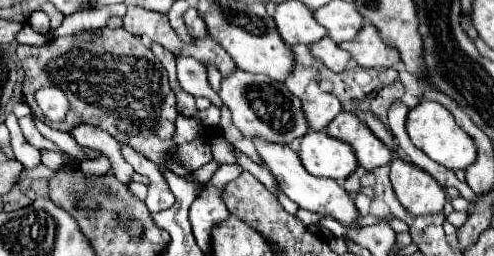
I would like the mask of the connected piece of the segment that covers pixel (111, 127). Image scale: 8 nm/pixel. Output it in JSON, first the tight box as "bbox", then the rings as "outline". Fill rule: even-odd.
{"bbox":[18,28,178,162],"outline":[[[102,28],[90,42],[78,40],[76,36],[62,36],[42,46],[18,46],[18,56],[24,70],[24,98],[40,118],[42,114],[34,100],[38,88],[56,86],[70,102],[70,118],[48,122],[52,128],[66,132],[80,122],[100,126],[118,142],[130,144],[152,162],[160,162],[164,152],[174,148],[172,132],[178,116],[174,92],[170,90],[164,66],[138,36],[132,36],[124,28]]]}

